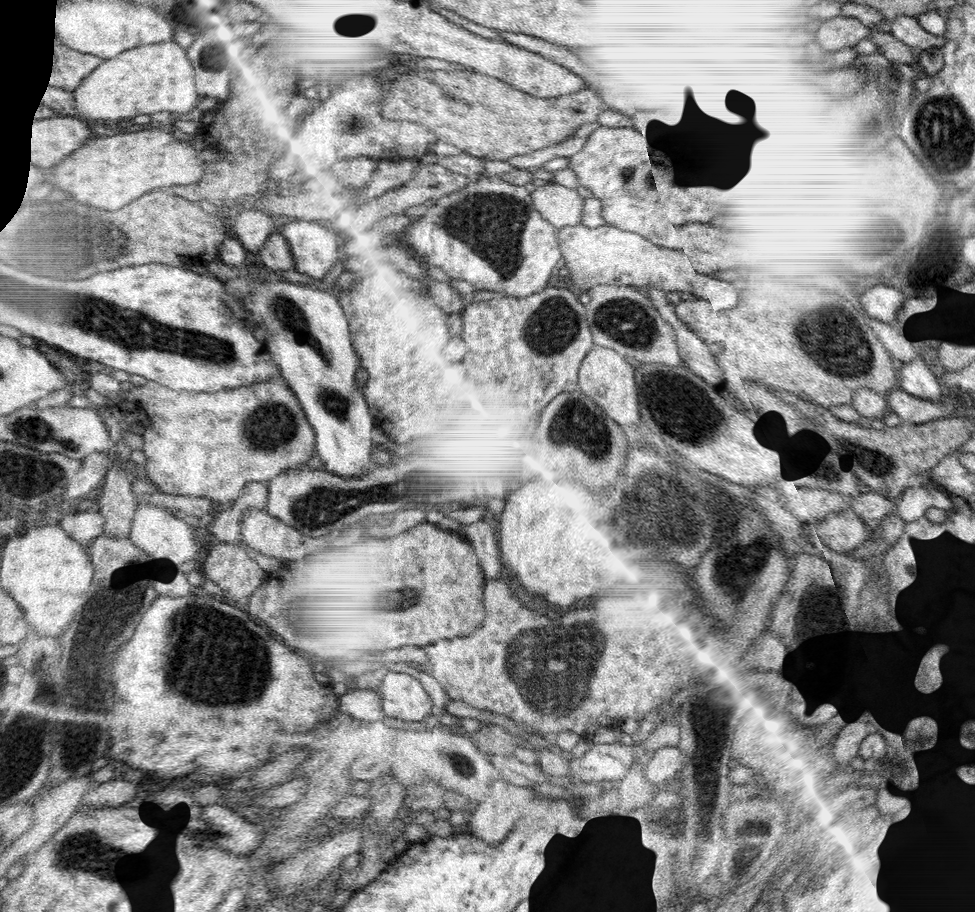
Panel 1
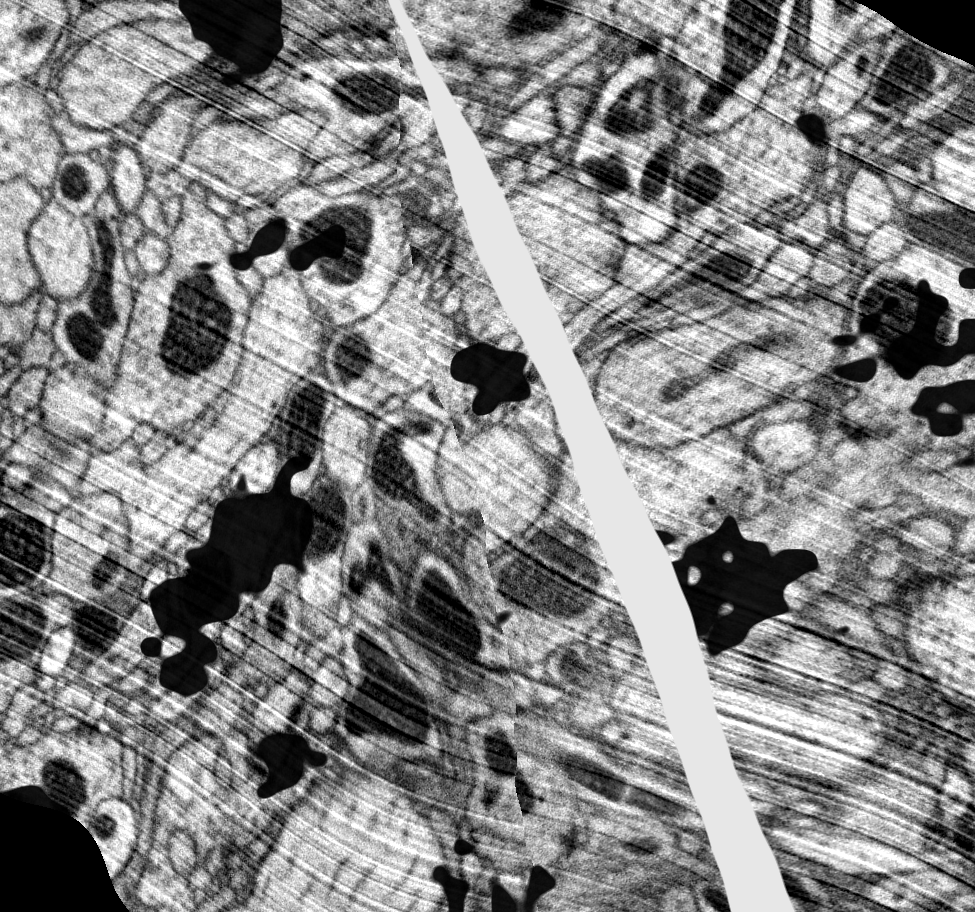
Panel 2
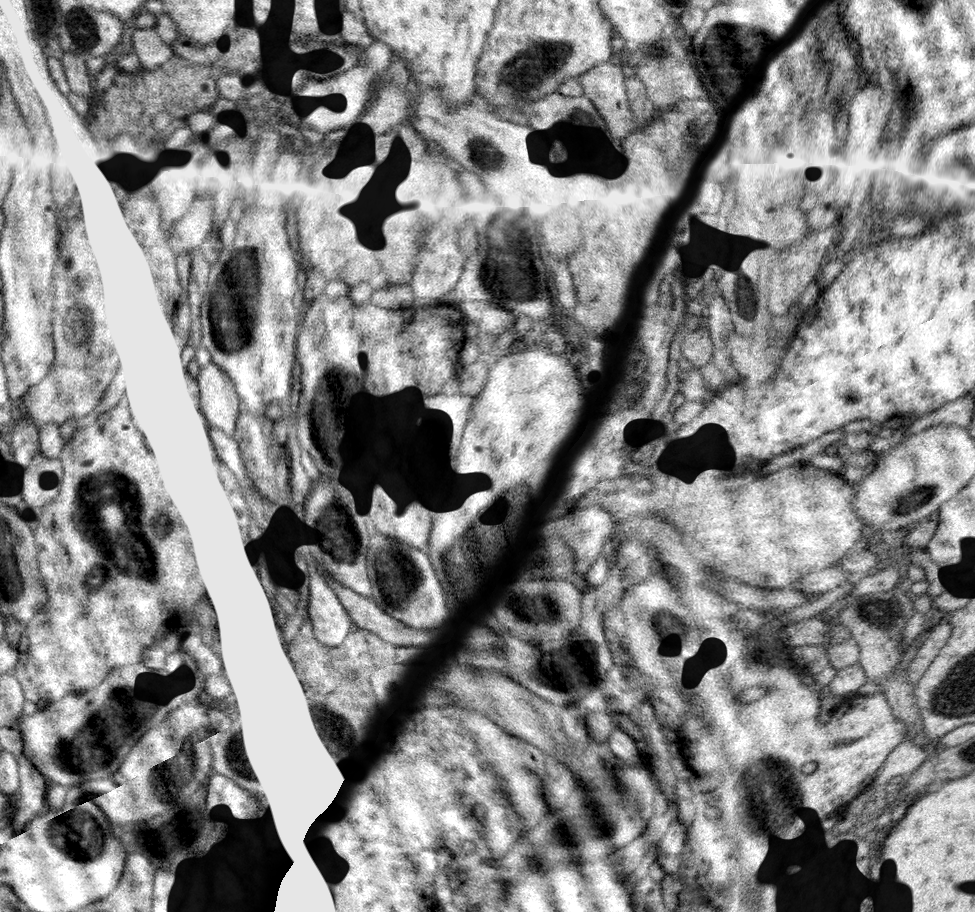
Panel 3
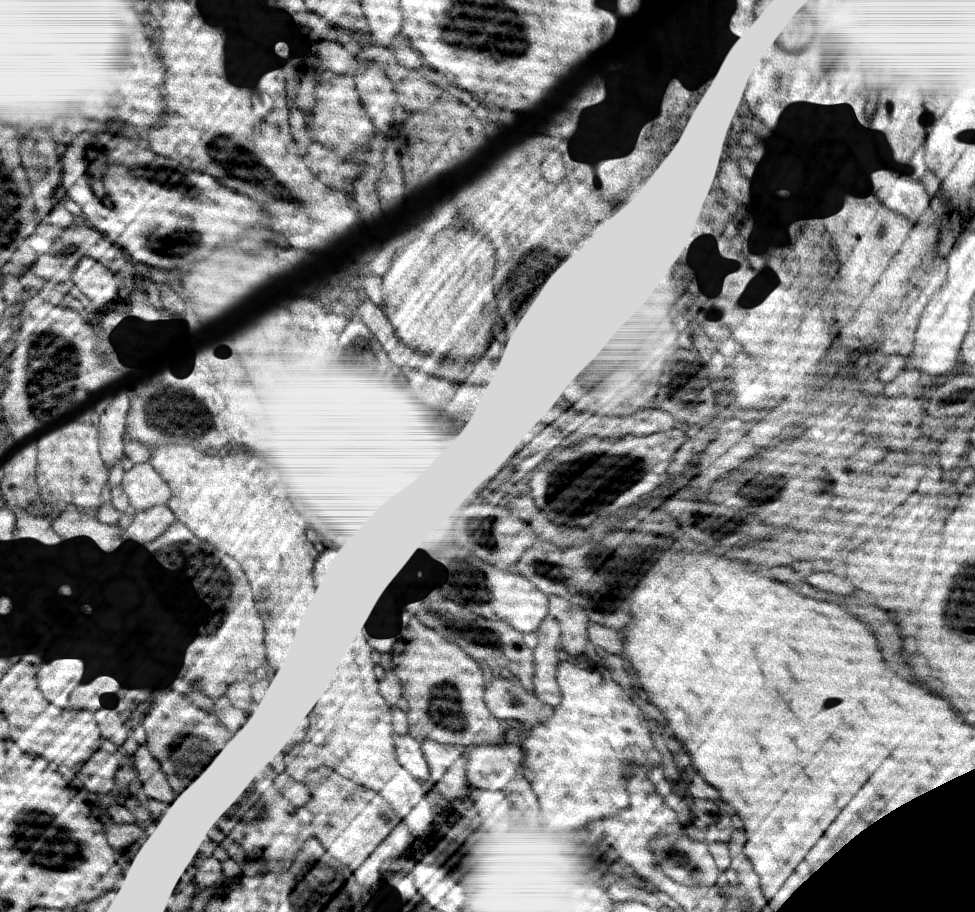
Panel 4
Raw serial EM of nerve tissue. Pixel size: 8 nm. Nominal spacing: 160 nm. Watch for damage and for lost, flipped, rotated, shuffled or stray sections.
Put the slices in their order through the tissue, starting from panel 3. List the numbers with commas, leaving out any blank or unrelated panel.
3, 1, 2, 4

